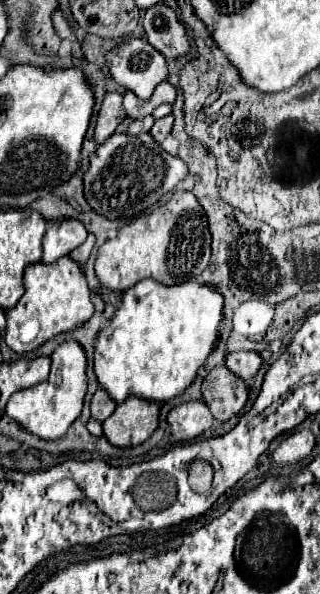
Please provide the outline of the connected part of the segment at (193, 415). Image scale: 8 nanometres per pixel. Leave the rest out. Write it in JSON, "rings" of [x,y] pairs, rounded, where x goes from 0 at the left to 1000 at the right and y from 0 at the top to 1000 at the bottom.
{"rings":[[[616,672],[541,685],[522,699],[522,712],[547,739],[597,742],[666,715],[666,699],[641,685],[641,675]]]}

